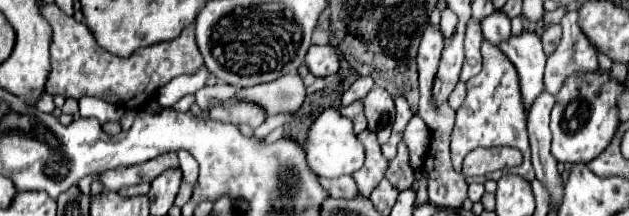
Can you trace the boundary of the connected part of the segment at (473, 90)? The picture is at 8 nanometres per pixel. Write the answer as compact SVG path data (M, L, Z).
M483 41L481 45L481 57L483 57L483 69L479 75L471 77L467 81L467 97L463 105L457 109L457 121L451 135L451 159L453 167L461 173L463 159L469 151L475 147L515 147L523 153L523 163L513 169L513 173L525 177L527 181L535 179L535 171L531 165L531 149L529 149L529 137L527 137L527 119L525 119L525 107L519 87L519 75L515 65L489 41Z

